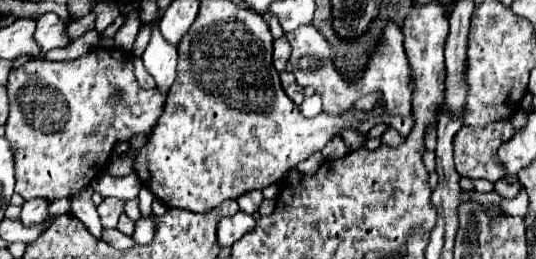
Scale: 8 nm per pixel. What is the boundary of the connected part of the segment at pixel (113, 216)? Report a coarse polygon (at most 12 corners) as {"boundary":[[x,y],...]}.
{"boundary":[[103,199],[97,207],[103,227],[115,227],[119,199]]}

